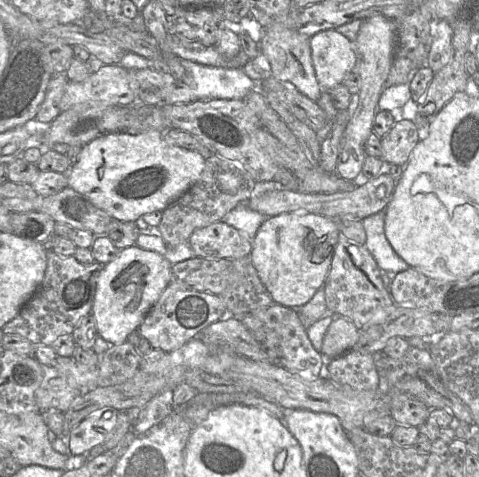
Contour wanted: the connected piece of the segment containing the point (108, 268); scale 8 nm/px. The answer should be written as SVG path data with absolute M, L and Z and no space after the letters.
M136 245L120 250L113 261L104 265L97 280L92 315L99 336L110 345L119 345L124 343L132 332L138 331L145 316L170 283L171 269L172 264L157 252L143 250Z

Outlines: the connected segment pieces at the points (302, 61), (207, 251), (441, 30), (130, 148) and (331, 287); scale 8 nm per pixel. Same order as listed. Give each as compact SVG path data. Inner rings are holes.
M293 6L289 14L264 30L259 42L261 55L270 66L270 75L282 84L292 85L298 92L318 103L322 94L311 58L310 39L297 31L297 14L300 9Z
M220 220L195 230L188 244L195 256L202 259L237 259L250 255L252 240Z
M433 20L431 23L432 46L427 60L427 66L436 74L449 62L453 28L445 20Z
M103 133L83 146L76 163L66 173L68 187L85 195L95 206L123 222L135 222L145 214L163 212L200 178L206 160L200 153L165 141L160 133Z
M342 235L335 247L323 286L327 310L349 318L357 329L366 324L384 322L398 306L390 295L389 287L385 286L381 278L381 269L366 246L350 242Z

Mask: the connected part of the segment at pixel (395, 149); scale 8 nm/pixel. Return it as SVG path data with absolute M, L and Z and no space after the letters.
M411 120L395 123L391 131L382 138L382 160L384 163L404 166L420 141L419 130Z

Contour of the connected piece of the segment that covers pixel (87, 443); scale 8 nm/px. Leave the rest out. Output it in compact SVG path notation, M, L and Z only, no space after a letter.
M113 407L95 410L83 419L67 436L71 457L82 457L92 448L103 444L111 435L119 411Z

